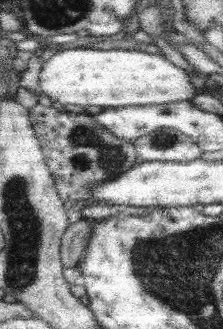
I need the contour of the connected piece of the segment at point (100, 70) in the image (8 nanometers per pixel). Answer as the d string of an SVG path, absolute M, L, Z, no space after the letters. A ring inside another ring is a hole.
M65 49L42 64L38 94L49 96L54 105L125 108L171 104L197 95L190 75L164 55L124 49Z

